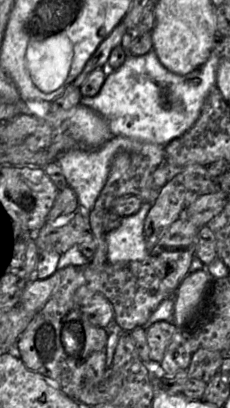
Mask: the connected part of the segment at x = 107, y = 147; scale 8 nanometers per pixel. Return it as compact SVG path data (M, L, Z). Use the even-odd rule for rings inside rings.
M113 136L104 144L96 148L69 149L58 156L57 161L67 181L67 186L72 188L77 195L79 206L83 209L93 209L95 202L100 195L109 173L113 157L121 152L135 152L146 156L152 166L158 167L164 162L164 146L136 140L124 136Z

